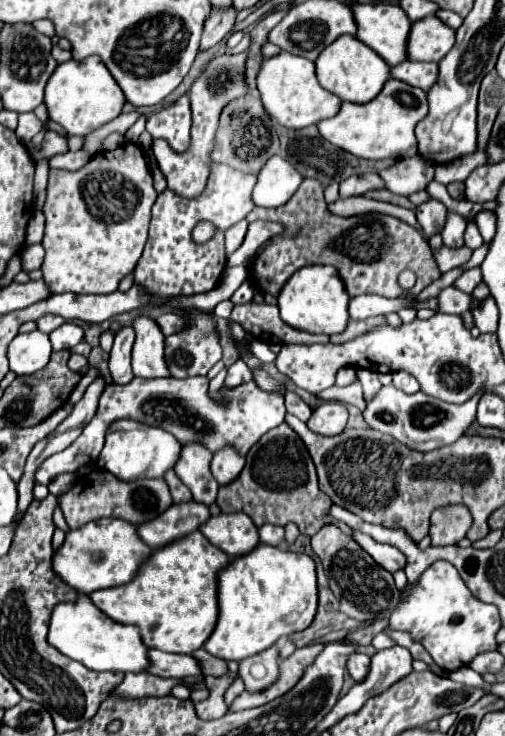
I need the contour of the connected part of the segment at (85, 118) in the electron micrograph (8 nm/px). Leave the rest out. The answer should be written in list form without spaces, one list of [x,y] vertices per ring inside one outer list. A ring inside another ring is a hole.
[[[91,56],[81,62],[69,60],[59,64],[45,86],[43,104],[47,106],[49,118],[61,124],[69,136],[87,136],[121,114],[125,96],[101,58]]]

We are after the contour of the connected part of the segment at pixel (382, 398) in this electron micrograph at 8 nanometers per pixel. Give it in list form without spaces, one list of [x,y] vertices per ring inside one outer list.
[[[383,386],[367,402],[367,406],[363,410],[363,418],[373,430],[389,434],[413,450],[429,452],[429,450],[455,442],[457,438],[461,438],[467,432],[467,428],[475,420],[477,400],[479,400],[479,396],[473,396],[465,404],[449,404],[449,402],[441,402],[433,396],[427,396],[423,392],[409,396],[403,390],[397,390],[395,386]]]

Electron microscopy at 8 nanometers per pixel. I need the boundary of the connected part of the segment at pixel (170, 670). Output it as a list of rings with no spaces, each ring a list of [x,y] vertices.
[[[149,650],[149,658],[153,662],[149,672],[161,678],[185,678],[201,674],[201,666],[197,664],[197,660],[187,654],[167,654],[161,650]]]

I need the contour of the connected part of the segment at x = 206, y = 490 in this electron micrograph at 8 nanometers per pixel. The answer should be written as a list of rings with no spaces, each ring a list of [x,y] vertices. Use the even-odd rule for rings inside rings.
[[[191,442],[189,446],[181,446],[181,458],[173,468],[183,484],[191,490],[193,500],[207,506],[215,502],[219,490],[219,484],[209,470],[211,456],[213,454],[205,450],[205,446],[197,446],[197,442]]]

